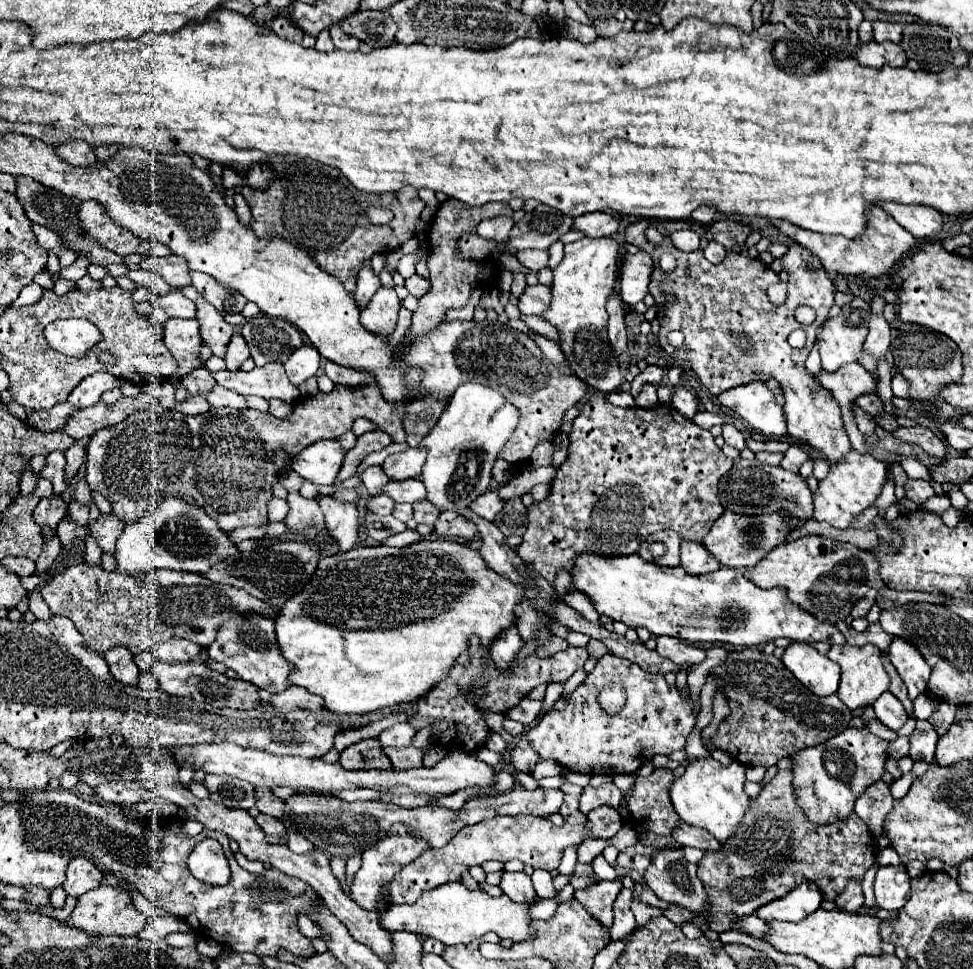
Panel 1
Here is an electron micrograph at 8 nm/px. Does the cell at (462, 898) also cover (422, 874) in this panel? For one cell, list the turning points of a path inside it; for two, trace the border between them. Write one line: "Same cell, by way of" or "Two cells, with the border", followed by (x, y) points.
Two cells, with the border (394, 904), (413, 904), (423, 896), (425, 891), (436, 889), (441, 885), (445, 885), (445, 883), (461, 881)

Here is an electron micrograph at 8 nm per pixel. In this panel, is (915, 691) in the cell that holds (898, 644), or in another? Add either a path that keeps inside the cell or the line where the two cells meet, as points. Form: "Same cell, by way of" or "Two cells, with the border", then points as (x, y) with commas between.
Same cell, by way of (917, 669), (910, 684)

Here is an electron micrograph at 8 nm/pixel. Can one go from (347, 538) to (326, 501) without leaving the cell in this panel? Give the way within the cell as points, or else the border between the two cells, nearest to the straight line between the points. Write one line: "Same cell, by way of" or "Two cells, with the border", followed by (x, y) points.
Same cell, by way of (347, 533)

